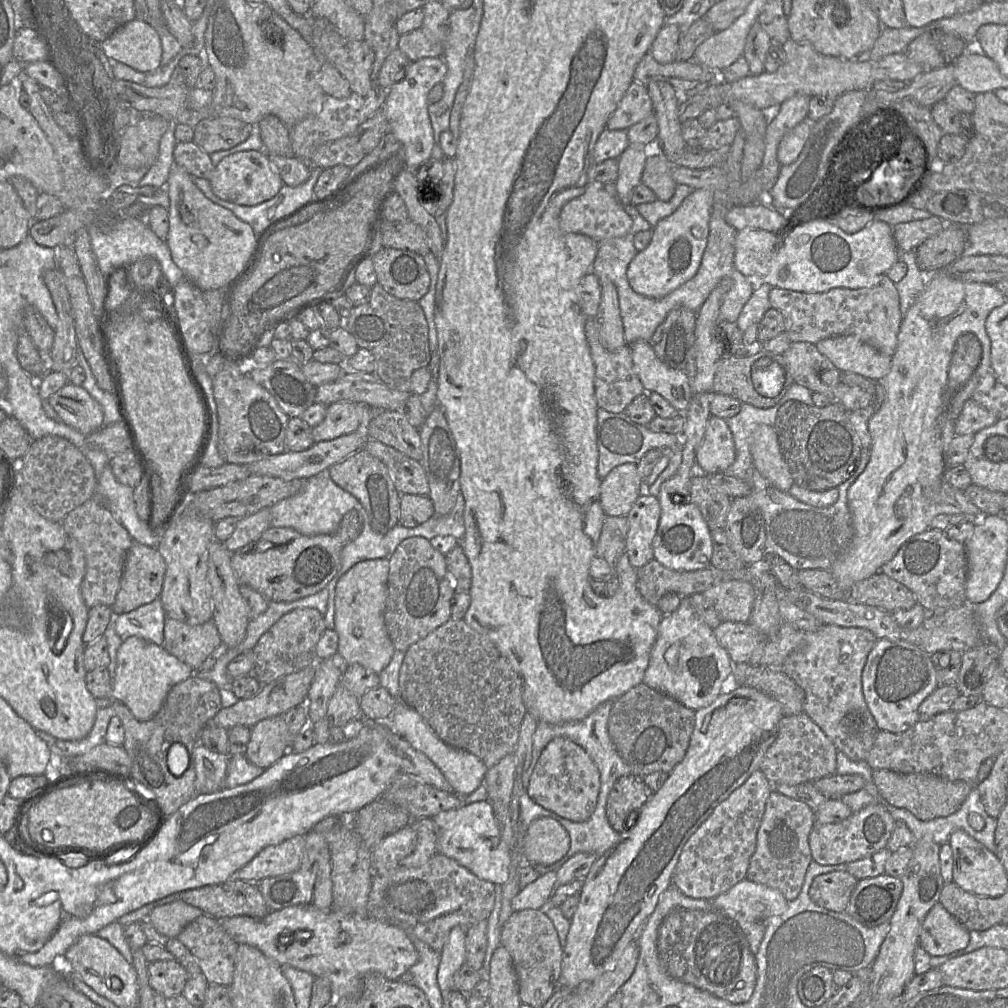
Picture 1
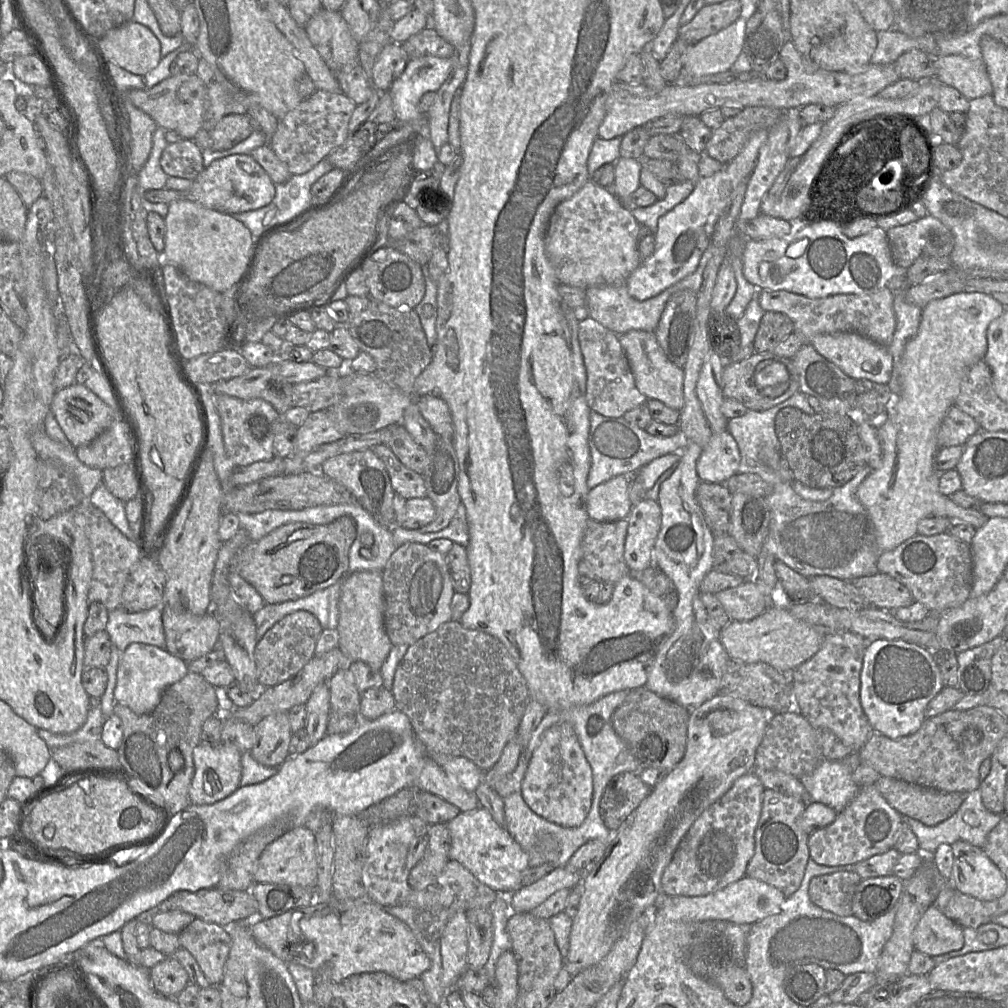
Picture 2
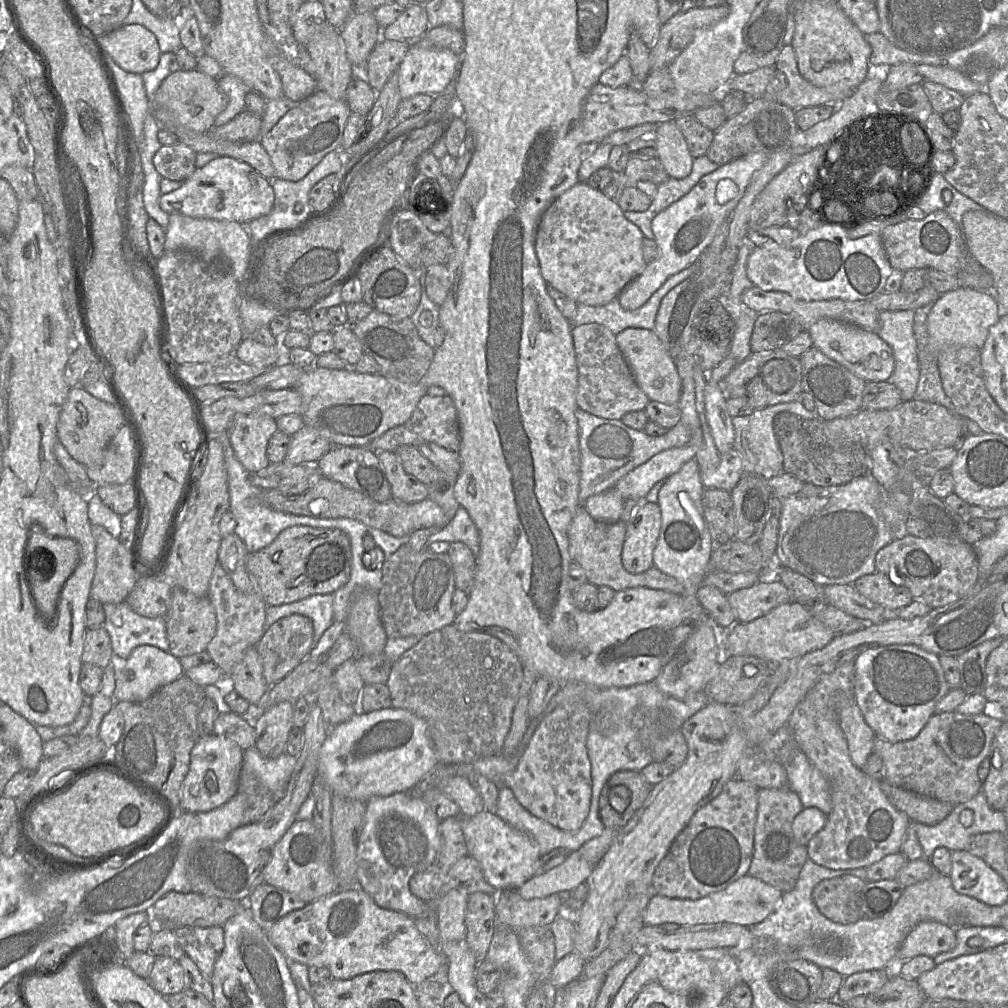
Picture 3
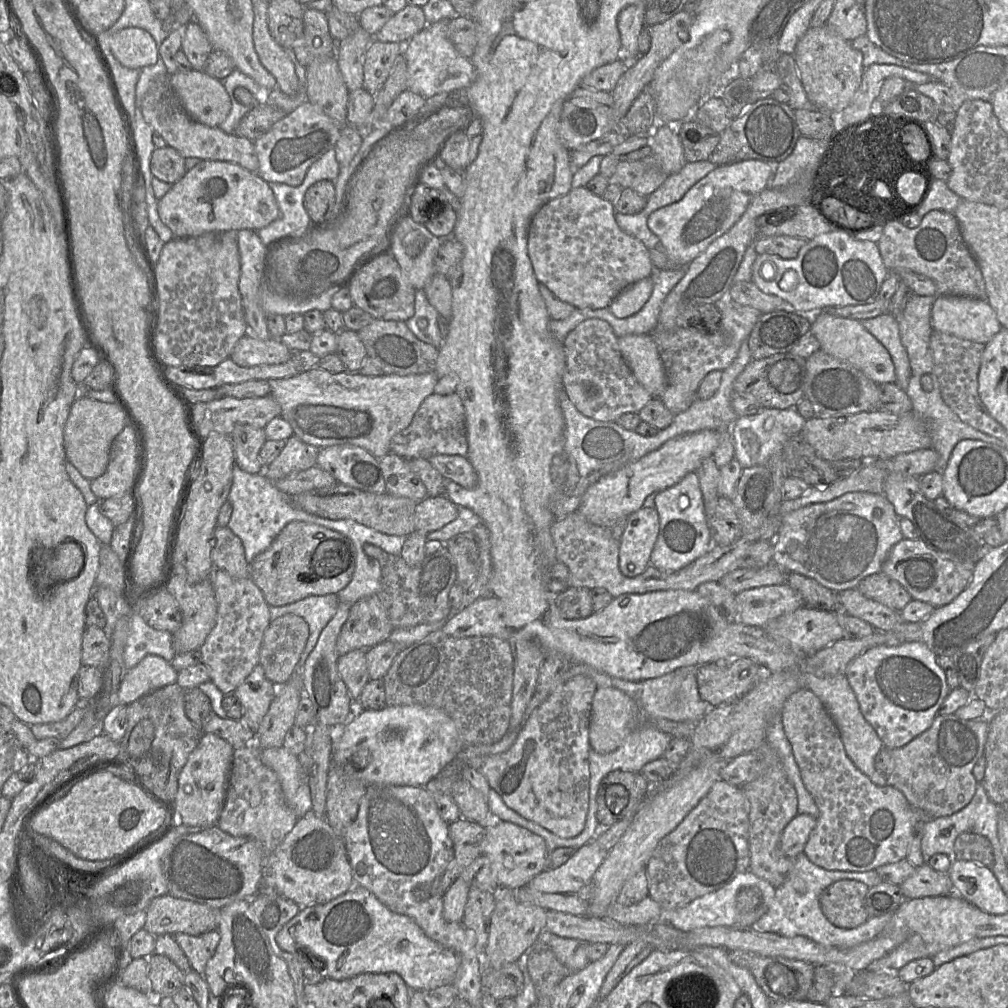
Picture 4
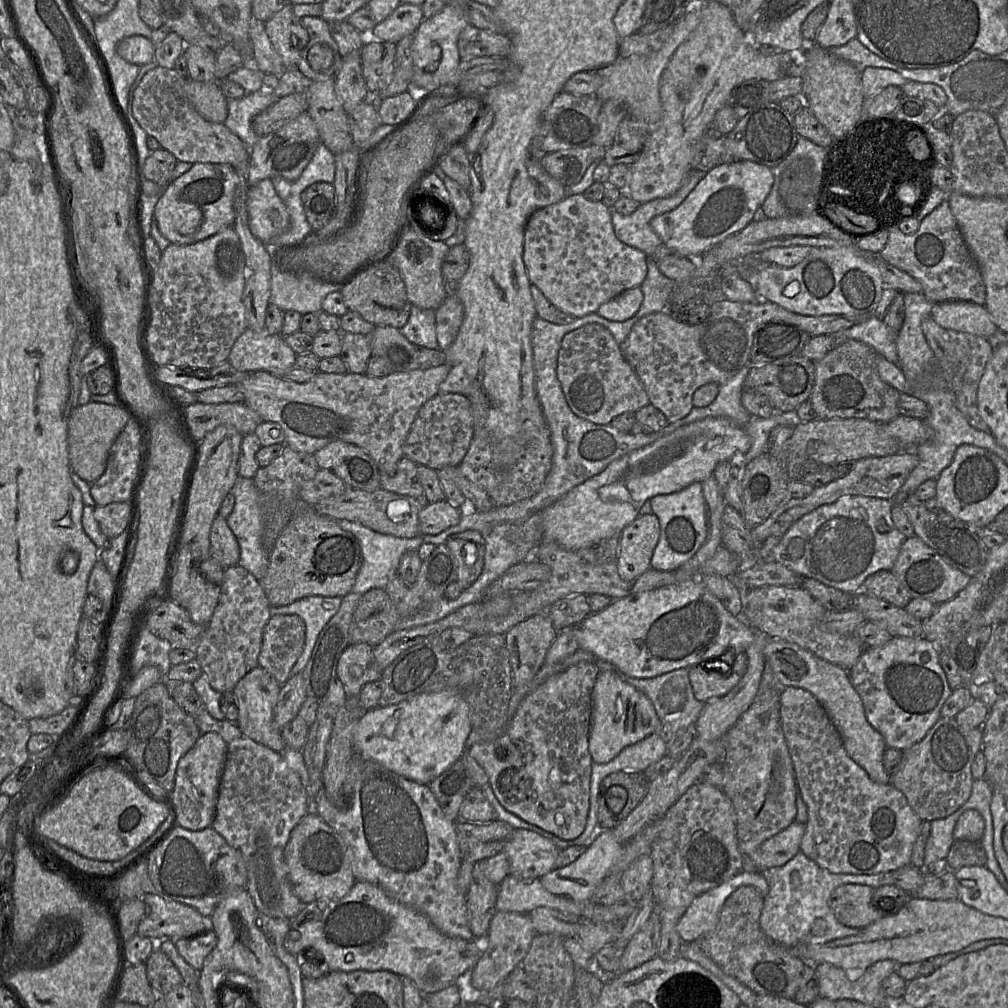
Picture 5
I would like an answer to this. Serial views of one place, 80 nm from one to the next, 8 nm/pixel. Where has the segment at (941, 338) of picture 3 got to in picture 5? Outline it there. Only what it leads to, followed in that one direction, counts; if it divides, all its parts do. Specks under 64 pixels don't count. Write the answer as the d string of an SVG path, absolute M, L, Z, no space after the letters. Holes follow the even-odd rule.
M966 301L936 303L931 317L942 328L988 339L998 330L983 305Z

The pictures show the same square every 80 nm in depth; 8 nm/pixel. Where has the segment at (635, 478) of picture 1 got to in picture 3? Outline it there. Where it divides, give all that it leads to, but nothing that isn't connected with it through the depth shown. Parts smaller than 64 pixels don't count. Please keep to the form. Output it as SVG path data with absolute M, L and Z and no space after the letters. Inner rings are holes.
M608 489L586 499L583 507L596 521L615 523L620 520L625 499L616 489Z

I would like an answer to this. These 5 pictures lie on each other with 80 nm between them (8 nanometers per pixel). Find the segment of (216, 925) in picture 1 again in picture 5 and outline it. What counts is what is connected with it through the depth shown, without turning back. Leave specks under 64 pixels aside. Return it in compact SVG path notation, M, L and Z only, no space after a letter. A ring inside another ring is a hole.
M207 930L196 936L175 940L176 948L183 959L194 969L200 971L205 957L217 944L214 930Z

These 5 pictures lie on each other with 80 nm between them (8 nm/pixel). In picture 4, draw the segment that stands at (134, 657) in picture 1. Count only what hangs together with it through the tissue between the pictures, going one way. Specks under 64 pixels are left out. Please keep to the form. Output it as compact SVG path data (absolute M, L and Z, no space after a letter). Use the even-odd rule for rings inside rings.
M147 655L135 667L125 671L114 702L129 705L137 699L177 681L178 671L160 656Z

